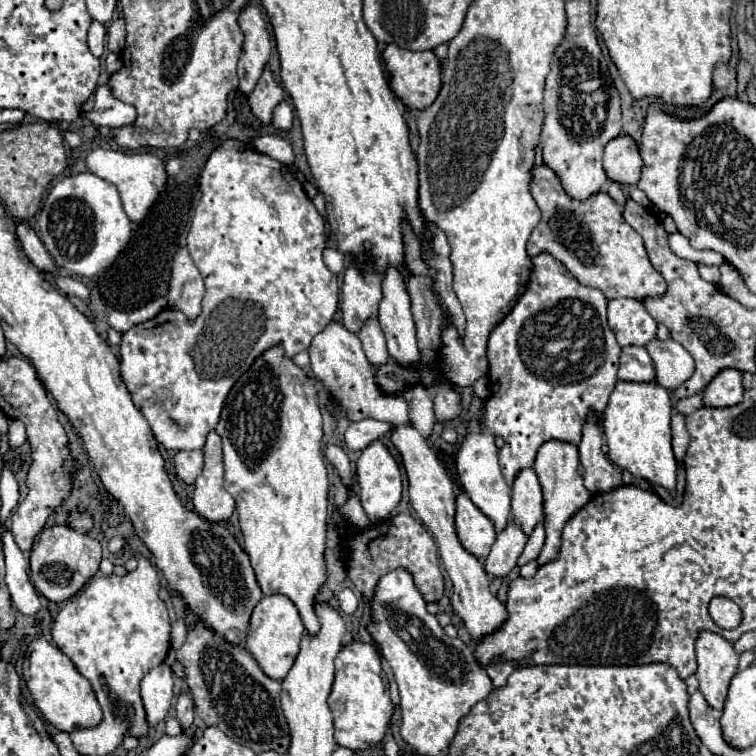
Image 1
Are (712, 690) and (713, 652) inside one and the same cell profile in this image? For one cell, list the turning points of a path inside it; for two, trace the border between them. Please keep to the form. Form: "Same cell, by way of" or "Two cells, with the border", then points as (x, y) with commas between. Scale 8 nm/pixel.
Same cell, by way of (713, 671)

